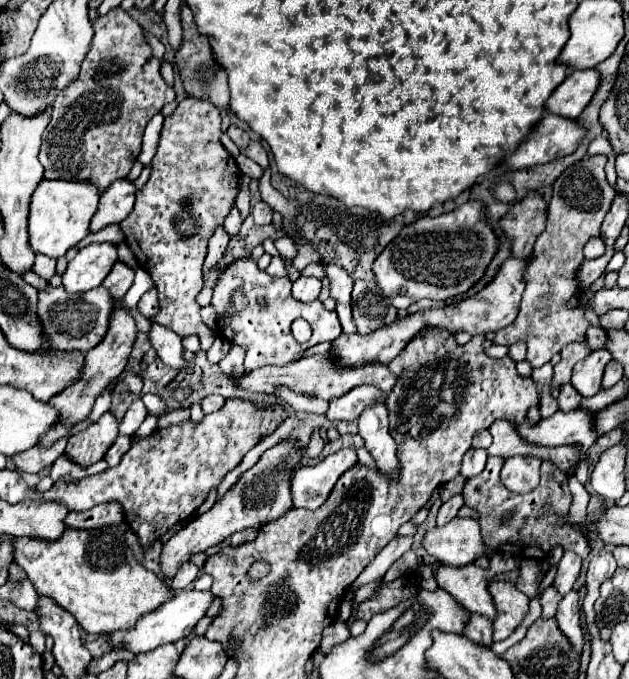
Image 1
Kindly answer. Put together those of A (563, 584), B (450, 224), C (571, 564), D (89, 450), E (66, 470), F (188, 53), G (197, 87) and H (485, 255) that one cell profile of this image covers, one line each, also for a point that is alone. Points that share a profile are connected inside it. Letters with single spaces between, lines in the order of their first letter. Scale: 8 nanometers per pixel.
A C
B H
D
E
F G

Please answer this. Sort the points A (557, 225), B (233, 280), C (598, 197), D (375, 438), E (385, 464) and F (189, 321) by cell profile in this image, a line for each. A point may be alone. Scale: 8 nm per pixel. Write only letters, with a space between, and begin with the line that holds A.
A C
B
D E
F

